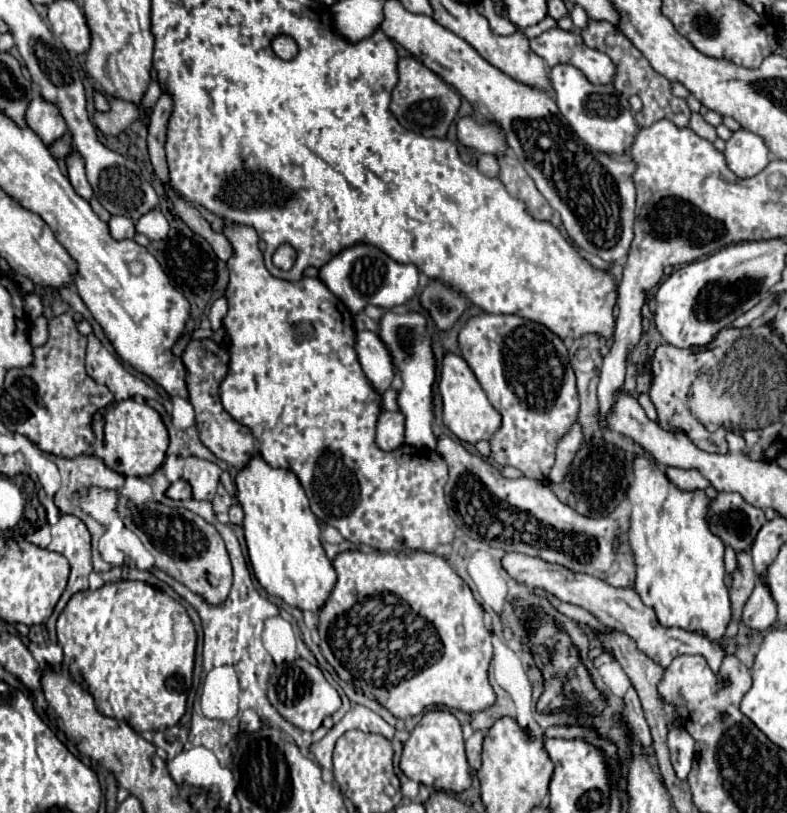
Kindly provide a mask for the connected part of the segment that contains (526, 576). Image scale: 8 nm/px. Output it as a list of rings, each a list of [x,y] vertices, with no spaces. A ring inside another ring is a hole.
[[[507,553],[503,557],[503,567],[507,569],[507,573],[515,581],[527,583],[531,587],[541,587],[565,603],[587,609],[591,615],[595,615],[609,629],[615,629],[615,631],[629,635],[637,643],[639,651],[643,651],[649,659],[653,659],[661,667],[669,667],[669,663],[679,655],[703,655],[707,659],[709,667],[717,673],[723,657],[727,655],[727,649],[721,643],[707,639],[707,635],[703,635],[703,633],[683,631],[679,627],[663,627],[659,623],[655,611],[639,599],[635,589],[629,589],[629,587],[617,589],[617,587],[611,587],[611,585],[607,585],[601,579],[595,579],[591,575],[573,573],[561,565],[551,565],[551,563],[545,563],[543,559],[521,555],[521,553]]]

